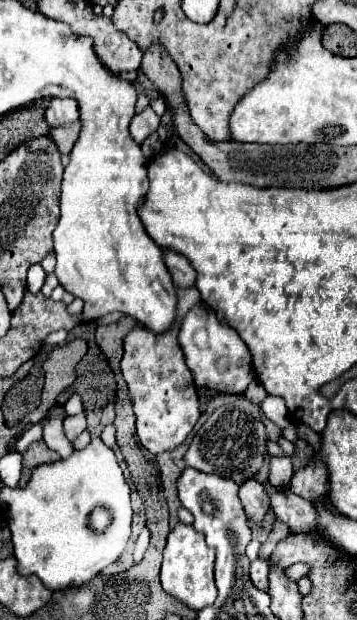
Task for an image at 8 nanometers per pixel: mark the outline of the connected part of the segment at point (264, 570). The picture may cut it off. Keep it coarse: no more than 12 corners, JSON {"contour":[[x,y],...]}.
{"contour":[[253,560],[249,574],[259,590],[269,588],[269,562]]}

